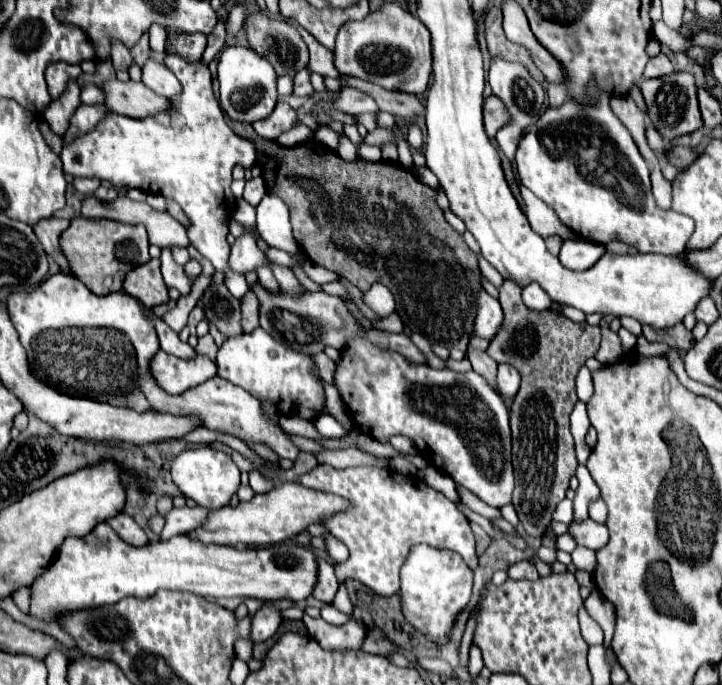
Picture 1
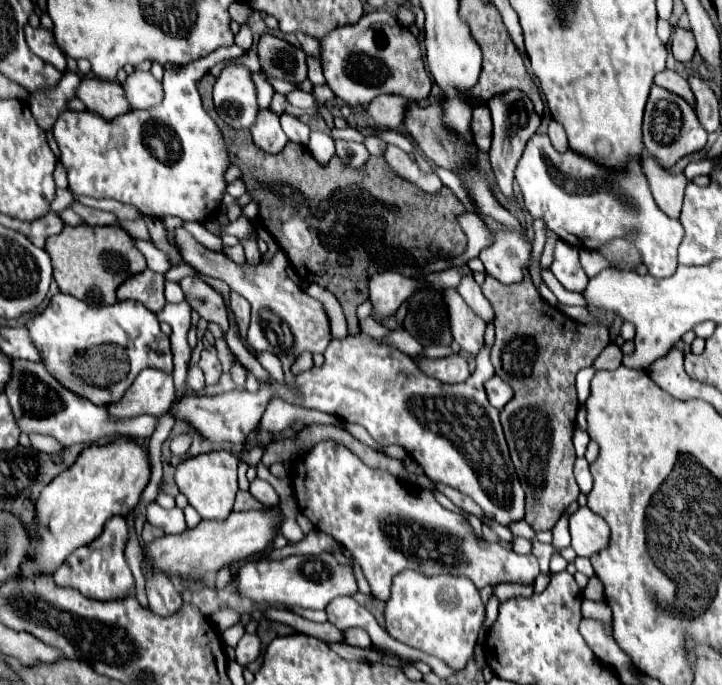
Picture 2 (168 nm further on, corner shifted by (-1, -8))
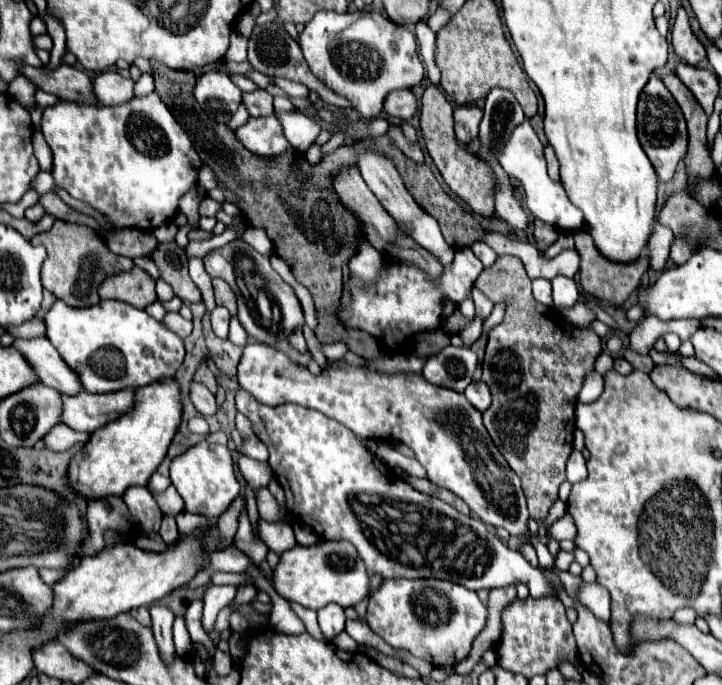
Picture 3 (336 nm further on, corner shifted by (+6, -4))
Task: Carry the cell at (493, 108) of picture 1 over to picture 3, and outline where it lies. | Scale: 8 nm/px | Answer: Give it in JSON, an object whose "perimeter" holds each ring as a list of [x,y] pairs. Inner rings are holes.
{"perimeter":[[[477,105],[455,107],[455,135],[461,145],[469,145],[477,137],[481,117],[483,117],[483,109]]]}

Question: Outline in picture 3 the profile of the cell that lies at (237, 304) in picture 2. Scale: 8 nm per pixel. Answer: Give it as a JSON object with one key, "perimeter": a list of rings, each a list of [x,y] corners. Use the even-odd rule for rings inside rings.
{"perimeter":[[[213,279],[213,289],[215,289],[217,305],[225,305],[229,309],[229,313],[235,317],[237,315],[237,299],[235,299],[231,287],[223,279]]]}

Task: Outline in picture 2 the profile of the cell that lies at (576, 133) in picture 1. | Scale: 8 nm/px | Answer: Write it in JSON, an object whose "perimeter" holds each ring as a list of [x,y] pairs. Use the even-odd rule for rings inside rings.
{"perimeter":[[[536,133],[518,161],[516,181],[528,213],[534,219],[542,219],[564,243],[576,249],[598,249],[614,237],[624,237],[638,247],[652,277],[664,279],[676,271],[678,245],[684,237],[682,223],[656,207],[648,181],[636,161],[628,165],[628,171],[612,173],[570,149],[558,153],[548,135]]]}

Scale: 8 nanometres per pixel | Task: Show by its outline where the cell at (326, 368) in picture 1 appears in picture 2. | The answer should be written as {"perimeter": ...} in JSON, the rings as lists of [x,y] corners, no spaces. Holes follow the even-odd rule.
{"perimeter":[[[304,353],[304,355],[300,355],[298,359],[296,359],[296,363],[292,365],[292,371],[294,373],[300,373],[300,371],[308,371],[308,369],[312,369],[314,367],[314,363],[312,363],[312,353]]]}

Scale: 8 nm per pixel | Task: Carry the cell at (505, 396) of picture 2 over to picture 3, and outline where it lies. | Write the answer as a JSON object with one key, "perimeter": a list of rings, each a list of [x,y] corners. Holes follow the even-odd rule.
{"perimeter":[[[473,381],[469,383],[469,387],[465,389],[465,397],[479,409],[485,411],[491,405],[491,391],[483,381]]]}

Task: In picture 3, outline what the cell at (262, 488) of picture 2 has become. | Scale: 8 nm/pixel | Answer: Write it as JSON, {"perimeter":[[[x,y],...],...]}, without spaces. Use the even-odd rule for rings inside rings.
{"perimeter":[[[267,487],[257,489],[257,509],[261,519],[265,521],[285,521],[285,513],[279,509],[275,497],[269,493]]]}

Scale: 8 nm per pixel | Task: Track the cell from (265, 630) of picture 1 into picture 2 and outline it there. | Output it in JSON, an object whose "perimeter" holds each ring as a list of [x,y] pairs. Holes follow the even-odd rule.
{"perimeter":[[[256,633],[244,635],[236,645],[236,661],[246,667],[250,661],[254,661],[260,655],[260,639]]]}

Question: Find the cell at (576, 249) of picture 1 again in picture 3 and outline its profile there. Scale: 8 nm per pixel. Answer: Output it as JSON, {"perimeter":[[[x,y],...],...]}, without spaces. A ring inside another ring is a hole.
{"perimeter":[[[557,275],[557,277],[551,279],[551,285],[553,285],[553,305],[555,305],[555,309],[571,307],[579,301],[579,289],[577,289],[577,285],[571,277]]]}

